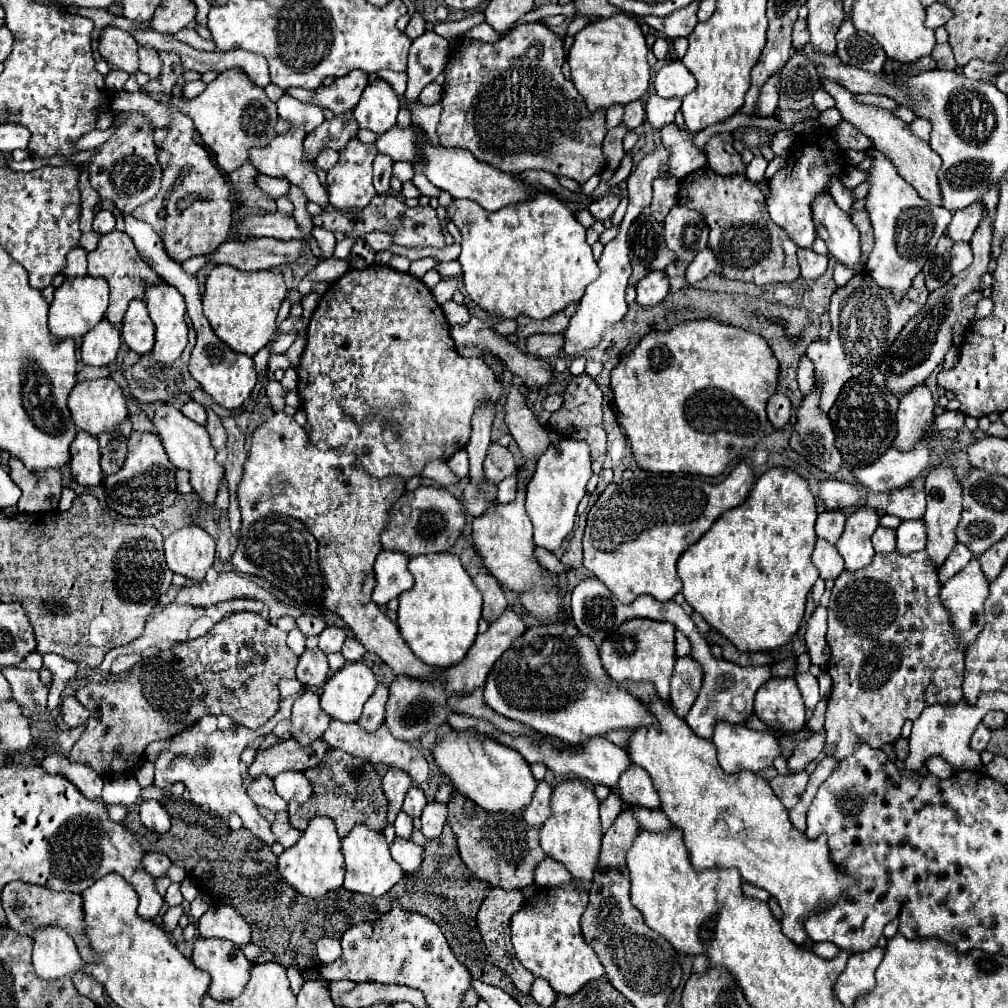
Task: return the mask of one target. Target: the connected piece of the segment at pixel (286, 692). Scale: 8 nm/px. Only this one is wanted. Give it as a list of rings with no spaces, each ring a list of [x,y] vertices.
[[[281,679],[279,681],[279,691],[281,691],[281,697],[289,697],[289,695],[301,693],[303,685],[297,679]]]

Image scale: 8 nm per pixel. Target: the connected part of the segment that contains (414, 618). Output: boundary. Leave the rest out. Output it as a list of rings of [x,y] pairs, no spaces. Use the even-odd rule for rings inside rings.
[[[429,553],[409,561],[415,587],[399,595],[397,627],[403,641],[427,665],[453,667],[473,645],[477,637],[477,621],[481,617],[481,593],[453,553]]]

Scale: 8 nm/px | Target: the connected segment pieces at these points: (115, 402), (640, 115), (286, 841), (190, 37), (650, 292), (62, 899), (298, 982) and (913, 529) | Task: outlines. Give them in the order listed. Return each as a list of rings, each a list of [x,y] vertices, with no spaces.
[[[111,377],[77,383],[69,393],[69,411],[77,429],[95,437],[129,415],[125,395]]]
[[[633,101],[631,105],[625,105],[625,115],[623,115],[623,125],[629,129],[639,127],[645,121],[645,109],[641,101]]]
[[[275,821],[275,823],[271,823],[271,829],[273,829],[273,835],[275,835],[277,843],[281,843],[285,849],[291,847],[291,845],[295,845],[299,841],[299,837],[301,837],[301,831],[297,831],[295,827],[291,827],[289,823]]]
[[[182,29],[174,34],[174,37],[179,41],[190,45],[191,47],[204,50],[204,51],[216,51],[216,45],[212,40],[205,40],[197,34],[194,29]]]
[[[651,271],[637,283],[637,303],[641,307],[657,305],[669,293],[669,277],[665,271]]]
[[[15,881],[7,887],[1,889],[1,903],[7,915],[7,925],[23,935],[33,937],[35,929],[47,927],[47,925],[59,925],[63,927],[73,941],[77,943],[79,955],[83,961],[93,961],[93,955],[87,947],[87,937],[83,935],[83,917],[81,917],[81,895],[79,893],[63,893],[63,891],[53,891],[45,889],[41,885],[23,885],[21,881]]]
[[[289,967],[289,969],[287,969],[287,977],[289,977],[289,983],[291,983],[291,991],[297,995],[299,989],[301,989],[301,985],[304,983],[301,971],[299,971],[297,967]]]
[[[923,519],[901,521],[897,527],[897,551],[913,553],[927,547],[927,525]]]

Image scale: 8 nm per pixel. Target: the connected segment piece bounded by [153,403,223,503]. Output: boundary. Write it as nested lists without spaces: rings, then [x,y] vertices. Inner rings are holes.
[[[163,403],[155,409],[153,427],[155,427],[155,433],[159,435],[163,447],[169,455],[169,461],[175,465],[175,469],[189,471],[193,491],[199,493],[205,503],[213,503],[219,481],[223,477],[223,467],[215,461],[215,447],[211,445],[211,439],[209,439],[205,427],[197,425],[195,421],[185,417],[179,409],[175,409],[173,405],[167,405],[167,403]]]

